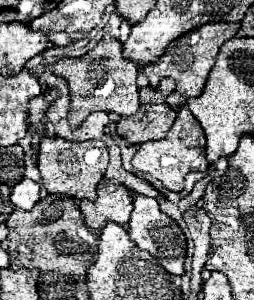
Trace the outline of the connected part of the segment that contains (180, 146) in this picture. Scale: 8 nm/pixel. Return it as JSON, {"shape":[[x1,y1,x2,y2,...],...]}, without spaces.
{"shape":[[187,105,179,109,173,127,161,141,147,141,139,147,139,151,133,157,133,167,139,173,149,173,157,177,169,191,181,191,183,177,189,171,207,171,209,161,205,159,205,133]]}

